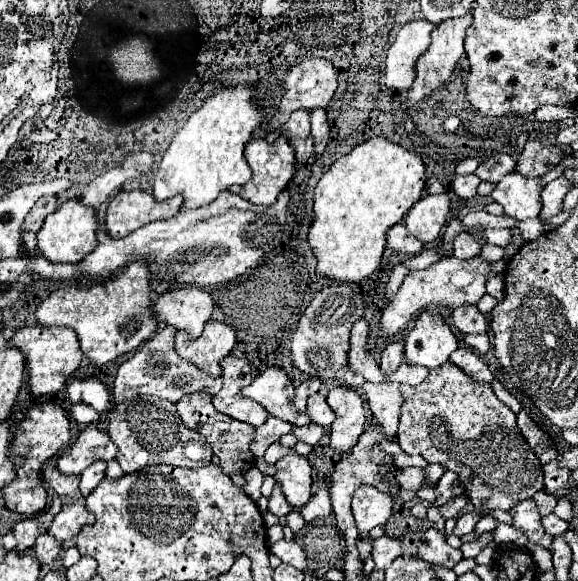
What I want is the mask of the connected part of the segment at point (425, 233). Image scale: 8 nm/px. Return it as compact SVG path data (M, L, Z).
M425 196L421 198L405 216L407 230L417 236L423 244L433 244L439 240L439 232L447 222L449 196Z

